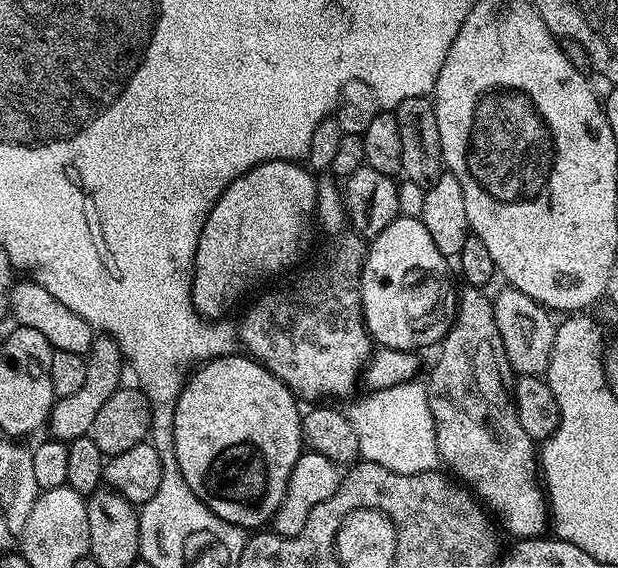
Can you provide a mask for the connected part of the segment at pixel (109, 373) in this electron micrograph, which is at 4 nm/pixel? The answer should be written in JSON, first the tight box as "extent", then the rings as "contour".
{"extent":[47,334,126,442],"contour":[[[109,334],[97,335],[93,339],[91,350],[86,354],[86,359],[86,379],[78,389],[78,394],[59,397],[48,415],[47,431],[52,431],[49,433],[57,440],[71,442],[80,436],[89,435],[94,426],[94,418],[98,415],[98,410],[102,410],[106,398],[110,398],[110,394],[114,394],[117,388],[121,387],[120,375],[126,372],[126,361],[115,337]]]}

